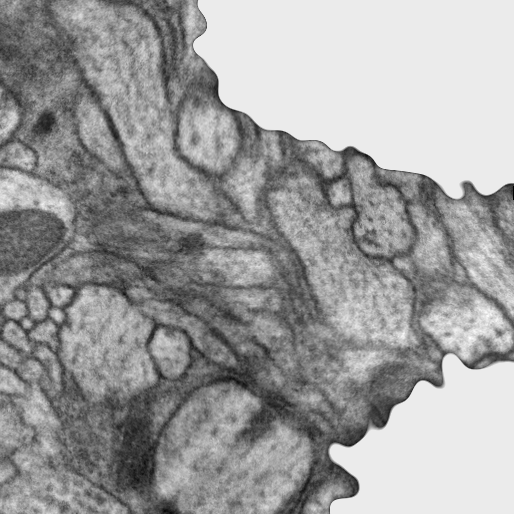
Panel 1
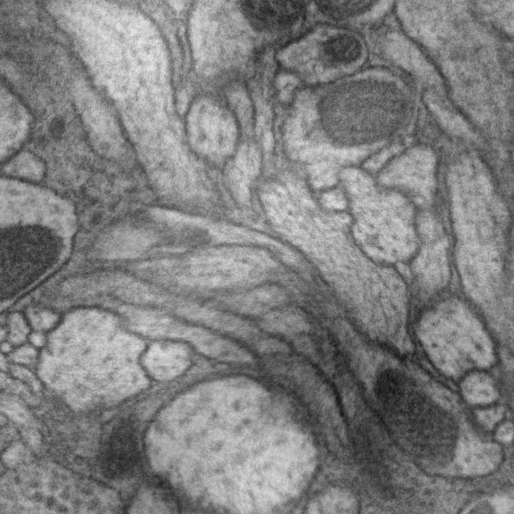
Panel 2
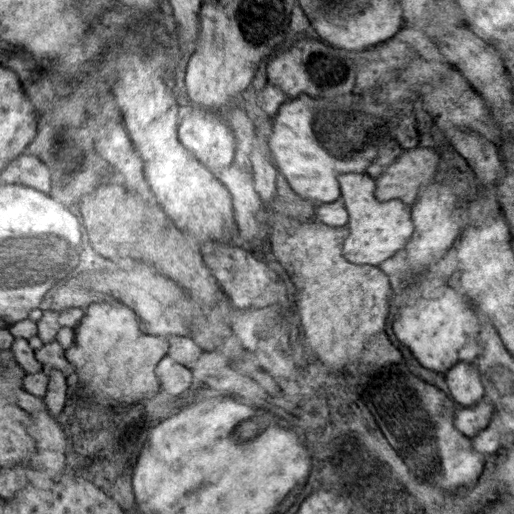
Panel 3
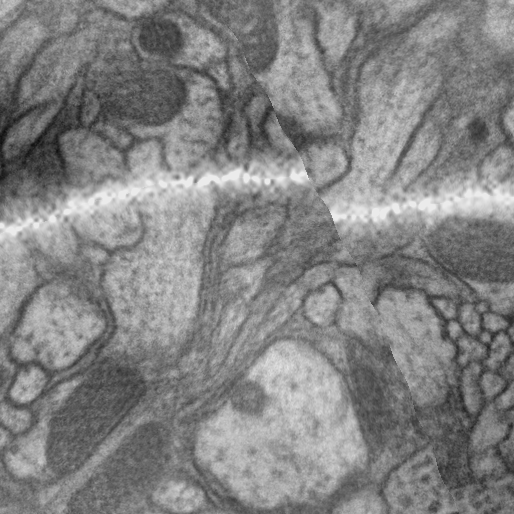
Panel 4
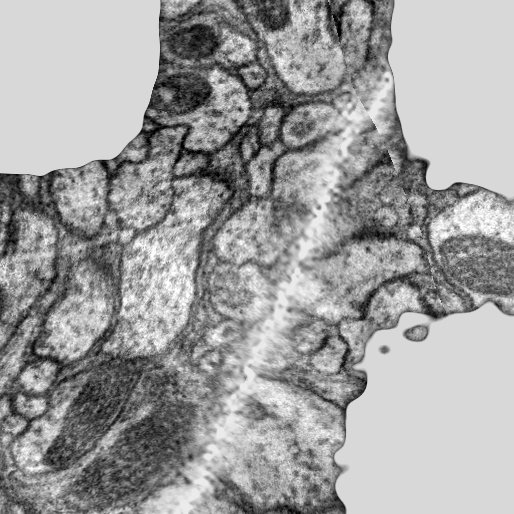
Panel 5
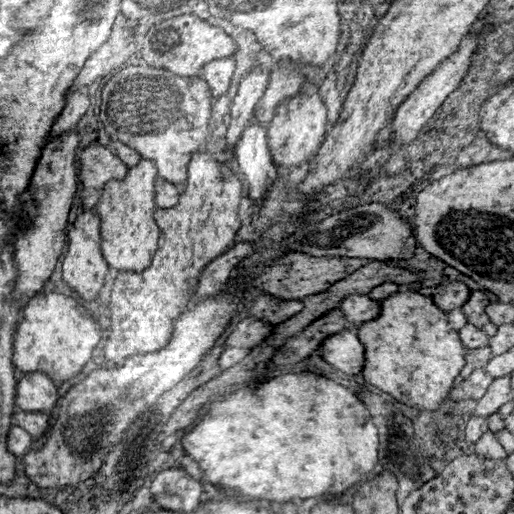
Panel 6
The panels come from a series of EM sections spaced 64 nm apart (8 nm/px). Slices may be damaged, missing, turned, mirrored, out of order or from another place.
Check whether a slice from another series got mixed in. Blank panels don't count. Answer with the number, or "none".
none

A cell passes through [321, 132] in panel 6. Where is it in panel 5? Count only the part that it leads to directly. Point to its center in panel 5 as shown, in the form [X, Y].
[305, 123]

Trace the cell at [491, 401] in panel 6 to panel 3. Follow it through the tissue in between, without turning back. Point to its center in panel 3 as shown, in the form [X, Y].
[50, 436]

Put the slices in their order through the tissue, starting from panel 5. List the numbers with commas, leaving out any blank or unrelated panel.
5, 3, 4, 1, 2, 6

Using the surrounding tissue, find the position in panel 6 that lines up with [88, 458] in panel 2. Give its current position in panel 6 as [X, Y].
[426, 456]

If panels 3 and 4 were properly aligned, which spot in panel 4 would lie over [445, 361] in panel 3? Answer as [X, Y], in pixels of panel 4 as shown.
[50, 361]

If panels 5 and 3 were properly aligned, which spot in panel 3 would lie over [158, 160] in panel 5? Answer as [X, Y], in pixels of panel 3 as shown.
[364, 205]

